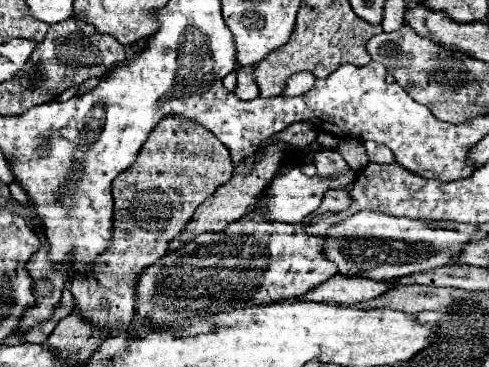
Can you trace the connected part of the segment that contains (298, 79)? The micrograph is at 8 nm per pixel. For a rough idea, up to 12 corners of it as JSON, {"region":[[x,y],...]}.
{"region":[[295,73],[285,81],[285,97],[301,95],[315,83],[313,73]]}

